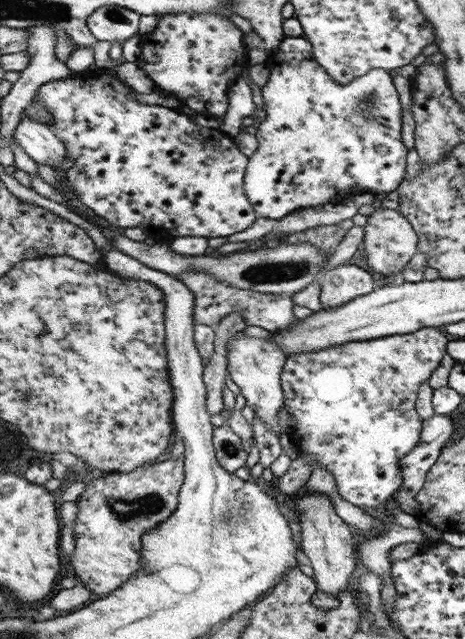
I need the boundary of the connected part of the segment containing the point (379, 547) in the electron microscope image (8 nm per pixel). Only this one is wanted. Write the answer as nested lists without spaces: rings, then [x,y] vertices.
[[[387,523],[385,529],[379,532],[375,539],[365,541],[359,547],[360,561],[375,574],[382,578],[380,600],[386,610],[394,609],[396,590],[392,579],[392,563],[389,559],[390,550],[399,544],[407,542],[426,542],[426,536],[421,529],[404,528],[396,523]]]

